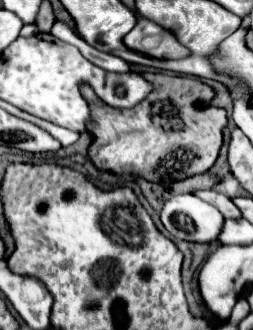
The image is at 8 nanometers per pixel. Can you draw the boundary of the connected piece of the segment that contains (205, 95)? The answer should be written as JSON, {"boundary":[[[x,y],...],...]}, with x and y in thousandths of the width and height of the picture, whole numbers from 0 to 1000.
{"boundary":[[[561,218],[601,255],[601,279],[522,333],[458,333],[372,297],[348,255],[316,261],[324,291],[356,315],[356,364],[340,394],[364,412],[348,473],[379,509],[451,527],[530,527],[593,552],[648,539],[719,545],[814,521],[877,442],[877,394],[901,376],[893,333],[854,321],[791,321],[830,309],[846,273],[783,248],[767,230],[664,230],[640,218]]]}

